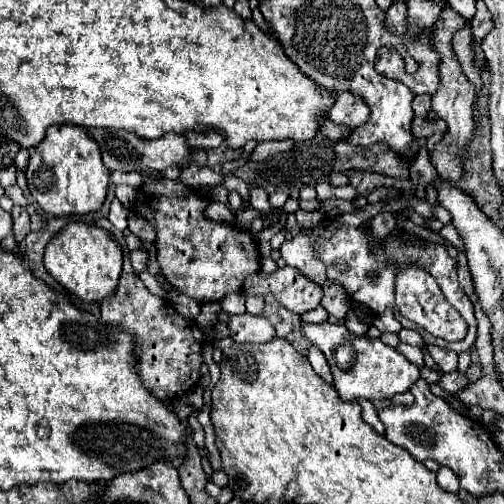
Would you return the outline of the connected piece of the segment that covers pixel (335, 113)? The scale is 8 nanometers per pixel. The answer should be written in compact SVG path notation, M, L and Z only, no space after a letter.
M337 91L335 103L331 105L327 117L337 125L359 127L369 119L369 111L367 111L367 105L359 99L359 95L349 91Z

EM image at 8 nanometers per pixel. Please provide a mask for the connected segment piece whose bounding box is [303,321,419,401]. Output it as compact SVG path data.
M303 323L305 337L321 349L325 355L335 389L343 401L355 401L355 399L391 399L397 393L409 391L411 383L419 379L419 367L407 361L397 349L381 343L379 339L369 339L365 335L353 335L345 325L339 323L319 323L319 325L307 325Z

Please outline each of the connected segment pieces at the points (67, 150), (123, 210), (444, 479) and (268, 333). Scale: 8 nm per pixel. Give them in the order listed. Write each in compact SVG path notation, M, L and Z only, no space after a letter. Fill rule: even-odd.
M77 125L51 127L43 143L33 149L25 175L31 197L51 217L85 215L97 211L103 205L109 187L109 171L101 161L97 143L83 127Z
M113 199L111 211L109 211L109 221L111 221L119 231L123 231L123 229L127 229L127 217L129 217L129 209L127 209L121 201Z
M441 467L441 469L437 471L437 483L439 483L443 489L451 491L451 493L457 493L457 491L459 491L459 481L457 481L455 473L451 473L447 467Z
M249 313L243 315L229 315L229 331L231 339L235 343L267 343L267 339L273 339L275 329L265 317L255 317Z

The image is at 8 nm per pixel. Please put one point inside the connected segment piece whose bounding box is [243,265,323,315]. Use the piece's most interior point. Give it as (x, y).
(299, 294)

